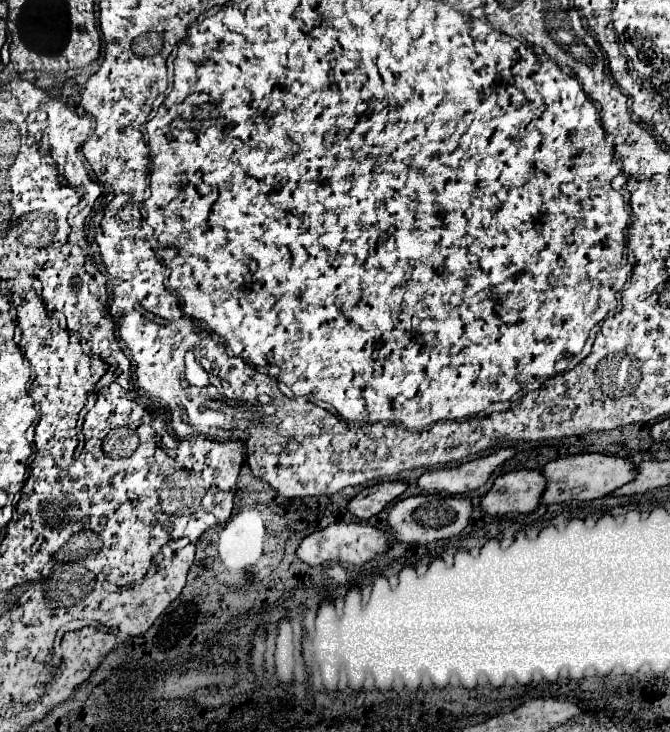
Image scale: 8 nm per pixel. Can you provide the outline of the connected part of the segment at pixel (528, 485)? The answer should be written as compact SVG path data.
M513 470L495 478L493 488L481 498L485 514L533 512L539 506L545 480L537 470Z

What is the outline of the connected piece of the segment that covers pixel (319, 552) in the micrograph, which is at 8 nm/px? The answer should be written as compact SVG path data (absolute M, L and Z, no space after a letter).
M339 522L339 524L331 524L323 530L311 532L309 536L305 536L301 540L301 544L297 546L297 558L303 560L309 566L319 566L319 564L327 564L327 562L339 562L339 564L365 564L367 560L371 560L375 554L387 550L389 542L387 536L383 532L379 532L377 528L369 526L369 524L347 524L347 522Z

